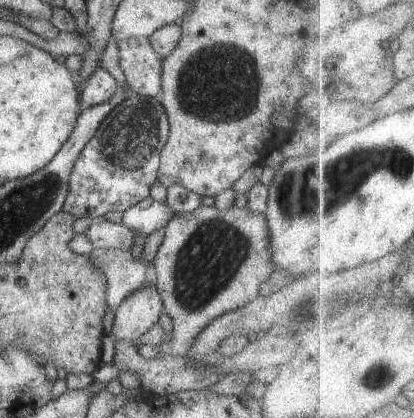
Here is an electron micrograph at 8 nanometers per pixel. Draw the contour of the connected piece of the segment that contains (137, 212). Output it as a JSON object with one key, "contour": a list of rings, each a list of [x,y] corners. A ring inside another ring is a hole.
{"contour":[[[148,197],[123,212],[119,223],[135,233],[150,236],[160,228],[166,227],[174,214],[176,213],[165,201],[160,203]]]}

